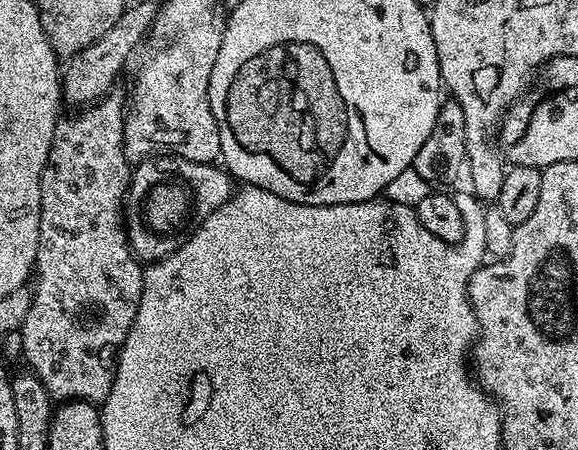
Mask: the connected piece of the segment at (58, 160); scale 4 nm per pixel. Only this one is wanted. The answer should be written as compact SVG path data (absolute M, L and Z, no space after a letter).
M110 92L99 101L78 109L74 118L62 117L58 121L49 161L41 173L41 219L35 281L31 286L33 299L19 337L21 350L29 361L28 369L36 374L50 399L61 404L105 403L117 370L117 356L143 296L145 271L121 227L121 201L129 190L131 163L125 157L127 98L117 93Z

